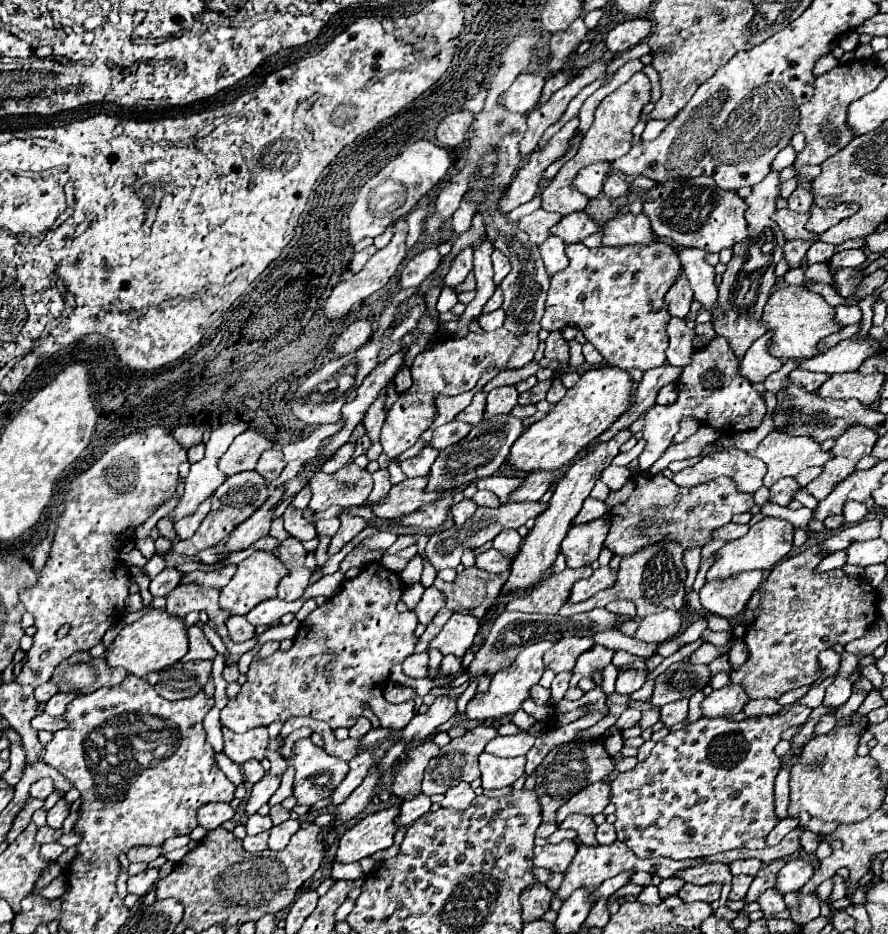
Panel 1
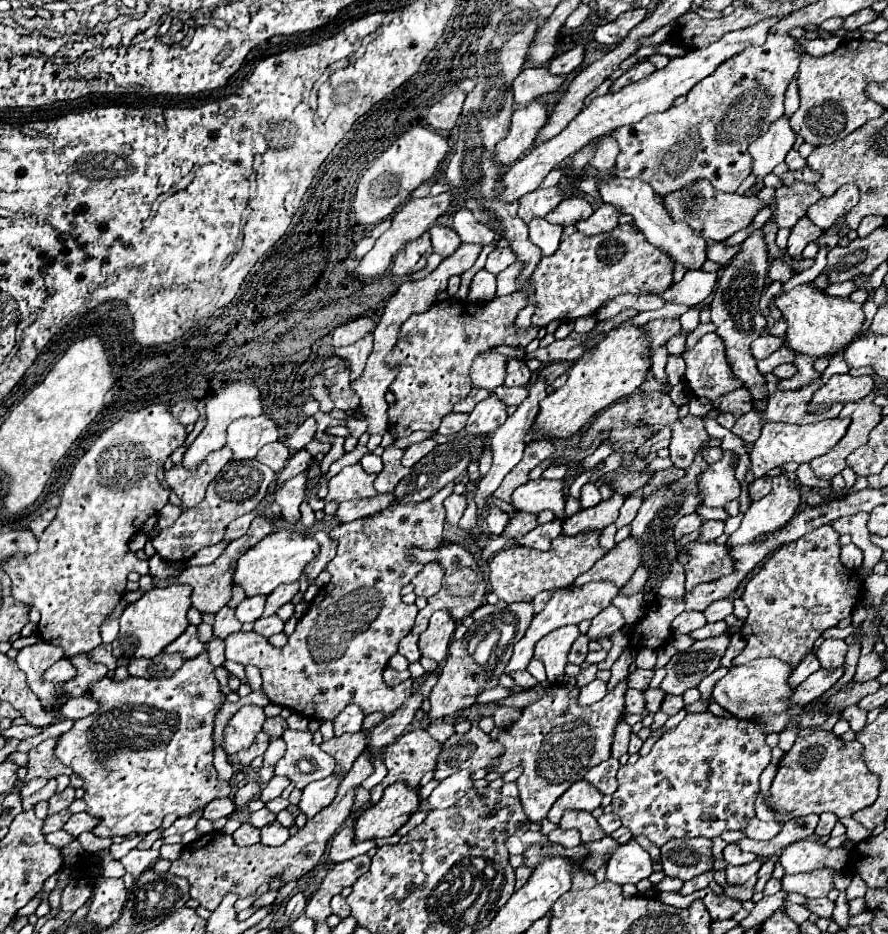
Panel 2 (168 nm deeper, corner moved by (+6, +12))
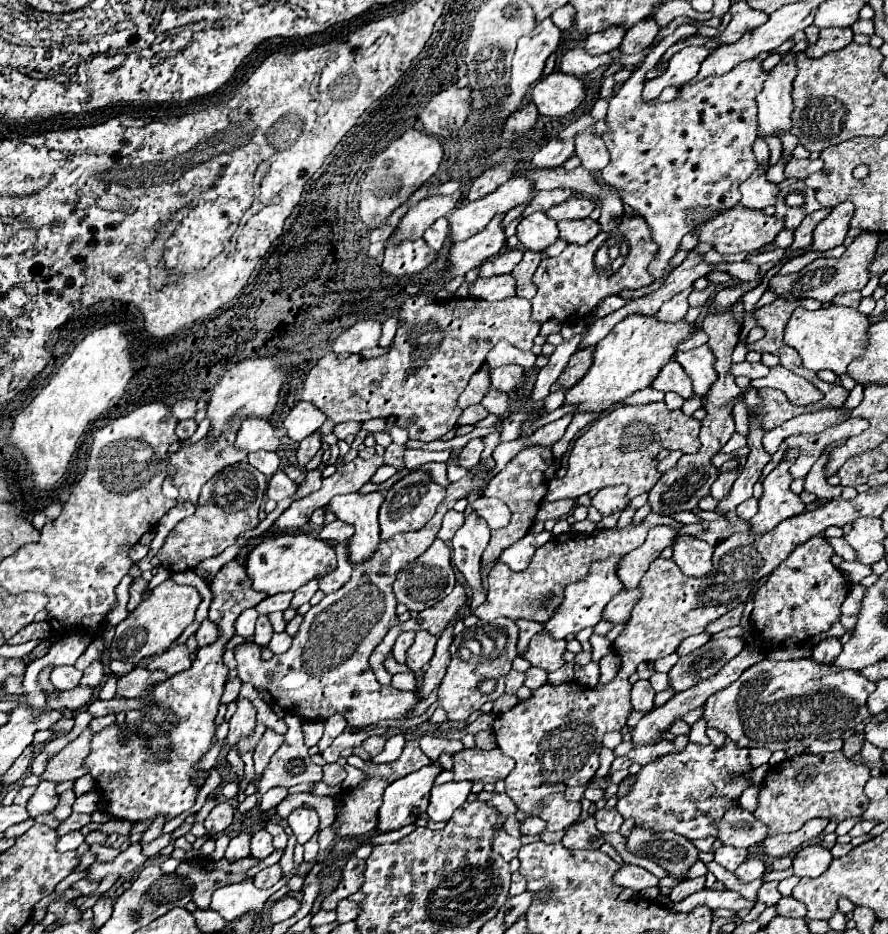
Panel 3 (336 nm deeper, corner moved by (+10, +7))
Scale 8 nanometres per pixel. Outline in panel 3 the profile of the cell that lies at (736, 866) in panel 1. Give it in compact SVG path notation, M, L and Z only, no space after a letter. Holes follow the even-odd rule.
M719 847L715 851L715 861L729 871L735 871L747 859L747 849L737 847Z

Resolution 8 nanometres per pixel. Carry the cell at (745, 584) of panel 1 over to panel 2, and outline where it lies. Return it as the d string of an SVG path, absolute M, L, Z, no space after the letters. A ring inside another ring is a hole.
M693 542L683 546L683 550L689 554L687 564L683 566L687 576L687 590L693 590L693 586L701 582L713 582L733 572L733 558L725 546L715 542Z

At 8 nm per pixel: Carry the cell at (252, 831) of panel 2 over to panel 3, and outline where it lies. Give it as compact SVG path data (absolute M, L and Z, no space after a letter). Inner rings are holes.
M237 833L231 841L229 847L225 851L227 859L241 859L245 855L249 855L249 843L251 843L251 833Z

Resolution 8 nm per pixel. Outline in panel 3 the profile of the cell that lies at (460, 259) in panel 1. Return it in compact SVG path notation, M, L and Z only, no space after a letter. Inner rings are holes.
M441 217L441 219L437 219L437 221L425 231L423 239L427 241L427 245L429 245L433 251L439 251L439 249L443 247L443 243L445 243L447 235L449 235L449 223L447 223L447 217Z

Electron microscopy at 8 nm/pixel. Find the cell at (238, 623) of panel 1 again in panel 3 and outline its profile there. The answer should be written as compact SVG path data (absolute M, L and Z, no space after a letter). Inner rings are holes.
M205 619L205 621L201 623L201 627L197 629L195 637L197 637L197 643L199 643L199 647L205 647L205 645L209 645L209 643L217 641L217 625L215 625L213 621Z

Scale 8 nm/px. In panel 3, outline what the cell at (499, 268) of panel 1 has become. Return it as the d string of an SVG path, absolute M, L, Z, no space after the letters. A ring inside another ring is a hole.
M505 249L503 253L487 259L481 269L479 269L479 277L493 277L493 275L503 275L503 273L511 273L513 267L521 261L523 251L521 249Z

